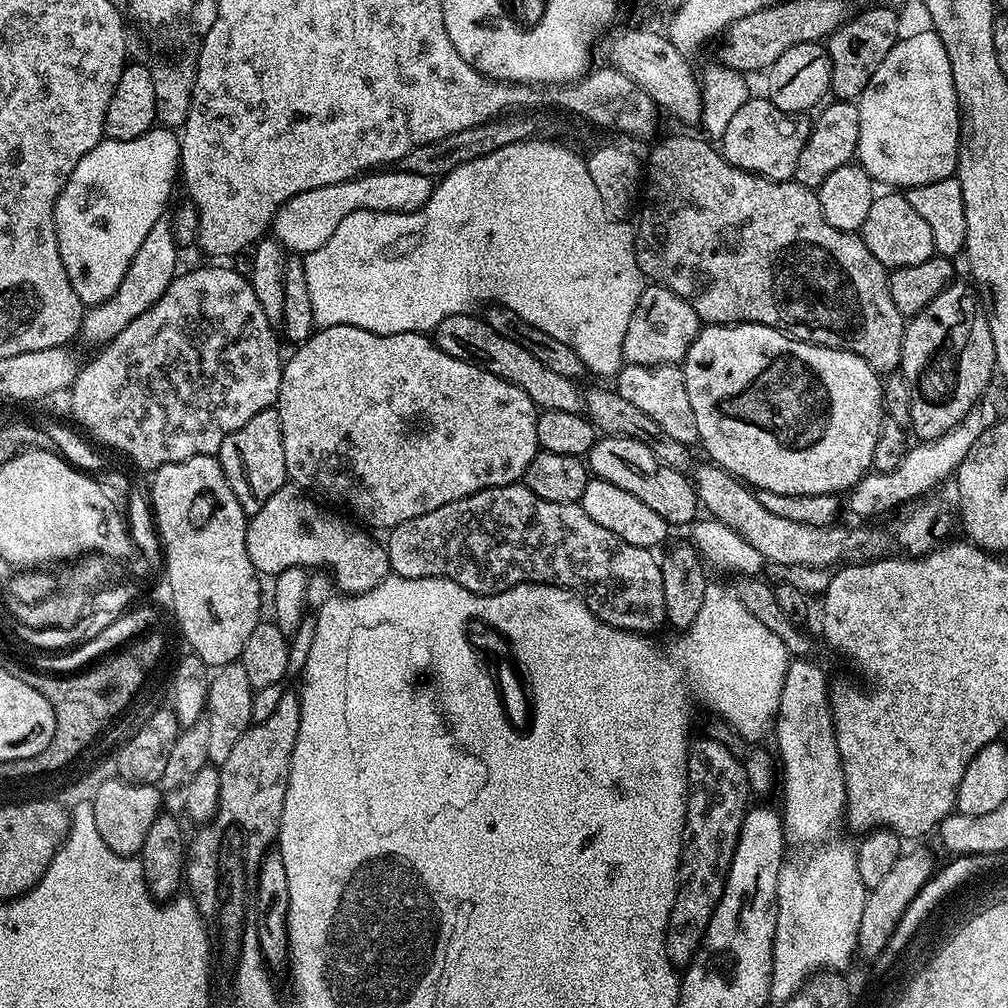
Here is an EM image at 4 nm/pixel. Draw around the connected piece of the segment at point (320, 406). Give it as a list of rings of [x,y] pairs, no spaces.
[[[330,326],[313,331],[312,335],[297,348],[300,349],[289,360],[287,357],[283,361],[284,373],[280,383],[280,396],[274,405],[282,422],[282,450],[286,450],[288,479],[317,497],[325,496],[326,499],[341,504],[345,508],[345,513],[351,514],[369,529],[391,530],[402,522],[410,522],[410,518],[418,518],[418,514],[430,514],[430,510],[438,510],[438,506],[458,502],[458,498],[473,496],[475,492],[487,488],[501,488],[523,481],[526,466],[530,466],[540,448],[536,429],[536,403],[517,384],[511,384],[509,380],[490,374],[485,368],[471,364],[469,360],[459,360],[446,354],[427,335],[407,332],[379,336],[358,326]]]

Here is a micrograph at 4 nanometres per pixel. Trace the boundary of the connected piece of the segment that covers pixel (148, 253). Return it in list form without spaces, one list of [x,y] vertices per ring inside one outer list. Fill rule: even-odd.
[[[162,218],[146,234],[146,242],[138,250],[138,254],[132,259],[132,264],[128,267],[128,273],[122,278],[118,290],[105,304],[97,304],[89,307],[84,313],[84,323],[82,325],[82,340],[88,344],[103,346],[108,341],[114,339],[138,314],[146,314],[150,306],[166,294],[170,282],[175,280],[178,275],[176,267],[180,264],[181,249],[176,243],[176,233],[171,223],[167,224],[167,219]]]

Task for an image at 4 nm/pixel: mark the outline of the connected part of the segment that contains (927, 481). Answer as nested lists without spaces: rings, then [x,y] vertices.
[[[981,399],[980,403],[966,414],[966,418],[962,418],[962,422],[958,422],[958,426],[946,430],[946,434],[942,434],[942,438],[913,443],[908,449],[906,458],[902,458],[902,462],[898,462],[898,466],[894,466],[894,470],[889,472],[869,471],[868,475],[861,478],[847,493],[847,511],[849,508],[856,516],[880,516],[883,512],[898,507],[899,504],[907,505],[909,502],[917,501],[923,497],[920,495],[930,491],[931,488],[938,487],[943,480],[951,481],[956,475],[962,458],[966,458],[966,454],[970,454],[970,446],[974,446],[976,439],[1001,419],[1002,412],[1000,412],[999,406],[988,399]]]

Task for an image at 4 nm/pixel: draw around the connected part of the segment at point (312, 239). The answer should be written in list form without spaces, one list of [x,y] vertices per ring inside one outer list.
[[[399,166],[387,170],[376,170],[371,174],[361,174],[345,184],[320,186],[318,190],[308,190],[287,200],[280,211],[272,219],[271,231],[289,253],[307,254],[318,250],[318,246],[326,246],[330,238],[334,238],[334,230],[346,222],[350,214],[358,210],[371,212],[417,212],[424,208],[432,197],[433,177],[426,174],[410,174]]]

